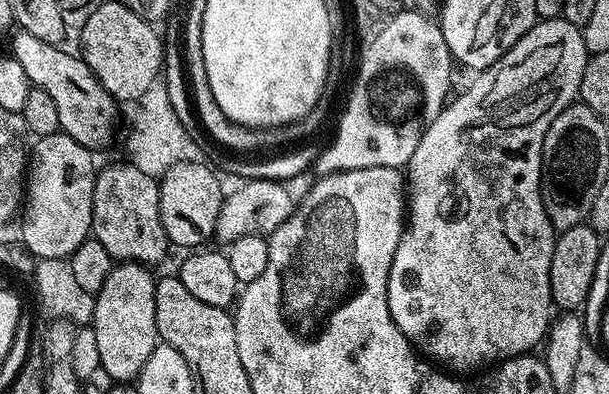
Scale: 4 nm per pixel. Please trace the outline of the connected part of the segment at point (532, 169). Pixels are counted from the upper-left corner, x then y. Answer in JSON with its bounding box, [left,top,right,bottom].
[386,16,588,375]

